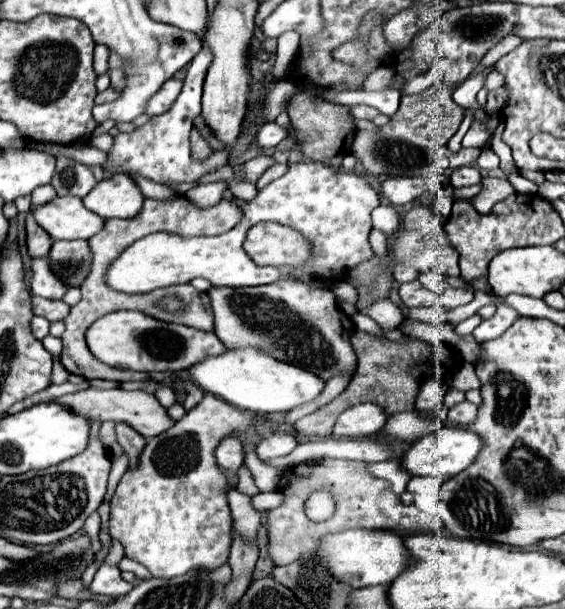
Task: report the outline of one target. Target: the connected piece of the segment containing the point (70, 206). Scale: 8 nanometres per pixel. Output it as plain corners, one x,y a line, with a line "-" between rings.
56,197
32,213
52,239
90,239
104,229
104,219
88,211
80,197

